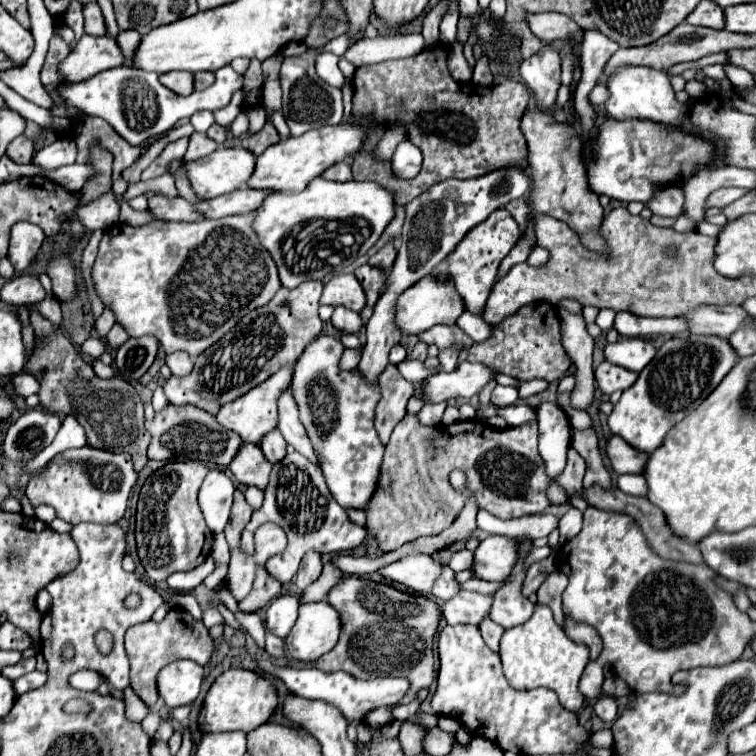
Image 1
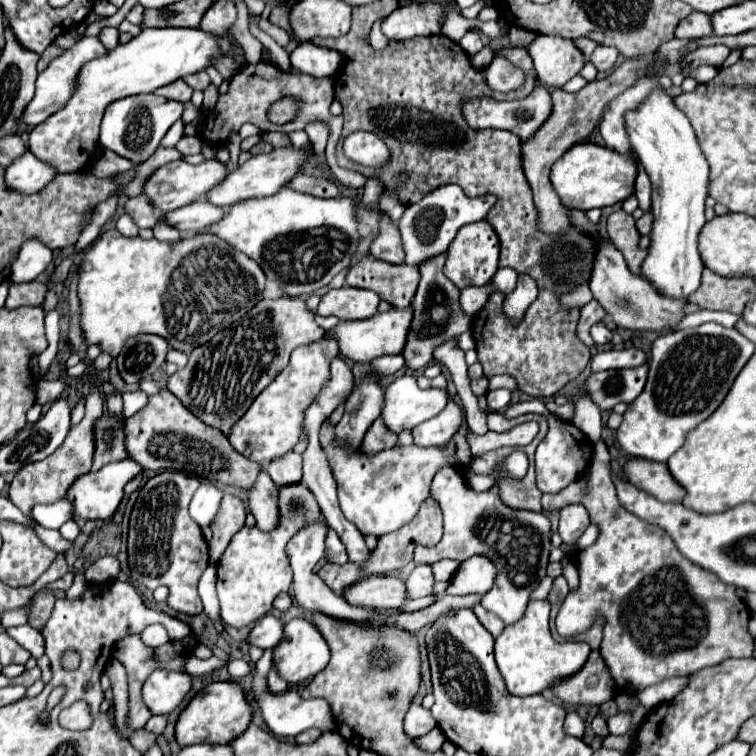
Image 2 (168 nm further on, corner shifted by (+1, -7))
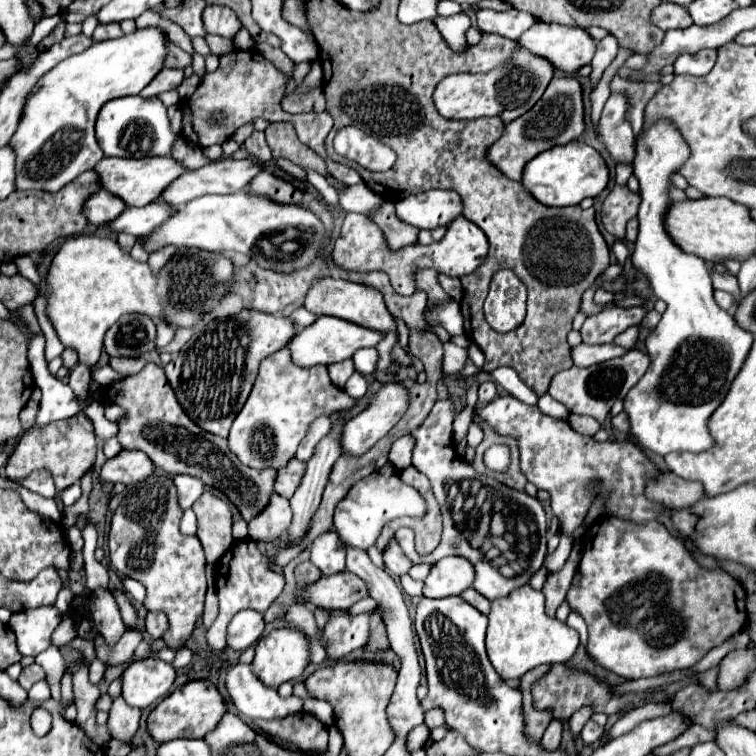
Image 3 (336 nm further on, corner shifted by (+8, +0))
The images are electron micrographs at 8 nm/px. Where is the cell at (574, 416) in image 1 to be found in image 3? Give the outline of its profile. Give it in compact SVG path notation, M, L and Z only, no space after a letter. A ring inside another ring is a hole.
M609 515L609 517L593 523L582 538L587 538L587 545L583 543L585 551L583 551L583 557L581 557L581 563L579 563L579 569L581 569L581 575L583 575L583 577L581 577L581 587L571 587L569 593L567 593L567 601L569 601L571 609L575 609L575 611L585 619L585 623L587 623L587 627L589 627L589 653L597 659L599 665L607 667L609 671L617 673L619 677L623 677L623 679L641 679L641 677L655 677L655 675L659 675L659 673L663 673L663 671L689 669L691 665L695 665L697 661L701 661L713 647L725 643L725 641L731 639L735 633L743 631L745 619L747 619L747 611L745 611L745 591L743 591L741 583L739 583L737 579L733 579L733 577L731 577L729 573L725 573L725 571L713 571L713 583L705 583L703 589L687 589L687 591L685 591L685 589L683 589L685 583L689 583L689 581L695 583L695 581L699 579L699 573L705 575L707 571L691 557L691 553L683 547L683 543L681 543L677 537L673 537L673 535L669 533L669 529L667 529L665 525L661 525L661 523L657 523L657 521L633 523L633 521L629 521L629 519L621 519L621 517ZM675 589L677 589L677 593L683 591L683 593L681 593L681 595L683 595L683 607L681 607L681 609L677 607L675 599L669 597L669 591L675 591Z

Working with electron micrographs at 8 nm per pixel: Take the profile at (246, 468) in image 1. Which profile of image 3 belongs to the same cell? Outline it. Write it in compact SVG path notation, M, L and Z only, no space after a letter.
M271 493L271 503L263 507L261 515L249 521L249 535L257 541L277 539L291 523L289 501L277 493Z

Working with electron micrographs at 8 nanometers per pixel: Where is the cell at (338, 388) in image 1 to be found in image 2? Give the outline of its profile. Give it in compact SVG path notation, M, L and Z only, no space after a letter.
M326 420L320 430L320 444L324 454L328 456L334 480L338 484L338 500L344 516L364 534L364 536L384 536L392 530L408 524L416 514L420 504L428 498L430 482L438 472L438 466L450 458L450 462L458 462L466 466L470 458L470 448L466 440L456 434L446 446L446 454L434 448L418 448L418 446L396 446L392 450L384 450L382 454L366 458L360 448L354 454L346 454L342 446L334 442L334 426Z

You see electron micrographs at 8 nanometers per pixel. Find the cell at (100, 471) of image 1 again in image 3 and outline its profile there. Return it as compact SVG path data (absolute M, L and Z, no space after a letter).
M121 451L113 459L107 459L99 471L101 483L135 483L153 473L153 463L143 451Z

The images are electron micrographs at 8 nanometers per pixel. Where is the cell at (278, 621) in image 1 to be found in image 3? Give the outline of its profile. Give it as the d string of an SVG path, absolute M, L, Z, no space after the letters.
M239 611L227 629L227 645L235 651L245 651L263 635L265 621L259 611Z

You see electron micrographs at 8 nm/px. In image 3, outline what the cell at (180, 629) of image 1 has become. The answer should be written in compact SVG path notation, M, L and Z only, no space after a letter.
M119 695L113 701L113 707L109 711L109 721L107 721L111 737L131 743L131 739L139 727L139 719L141 719L141 709L127 705L127 701Z

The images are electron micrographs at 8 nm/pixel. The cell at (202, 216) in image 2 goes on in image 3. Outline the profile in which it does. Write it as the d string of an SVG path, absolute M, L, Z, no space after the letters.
M157 199L147 207L127 207L127 211L123 211L119 219L109 223L109 227L117 233L125 231L135 237L141 237L147 235L147 231L155 231L155 227L159 227L159 223L163 223L163 219L167 219L171 211L173 207L167 207L167 203Z

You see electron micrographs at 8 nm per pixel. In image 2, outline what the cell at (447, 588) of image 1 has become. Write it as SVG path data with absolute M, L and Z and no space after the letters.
M416 566L406 580L406 594L408 598L422 598L432 592L434 578L430 566Z

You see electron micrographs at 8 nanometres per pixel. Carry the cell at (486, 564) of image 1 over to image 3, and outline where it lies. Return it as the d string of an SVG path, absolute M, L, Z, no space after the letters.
M447 557L433 565L429 577L425 579L423 595L431 599L461 595L475 581L475 569L469 559Z

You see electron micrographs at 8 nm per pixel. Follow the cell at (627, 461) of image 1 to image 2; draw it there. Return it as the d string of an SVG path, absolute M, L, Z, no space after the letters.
M634 458L626 464L624 476L628 482L638 486L640 490L652 494L660 502L672 502L680 504L686 496L686 490L674 482L670 470L666 464L650 462L642 458Z

